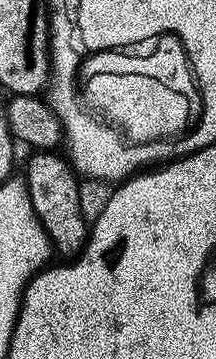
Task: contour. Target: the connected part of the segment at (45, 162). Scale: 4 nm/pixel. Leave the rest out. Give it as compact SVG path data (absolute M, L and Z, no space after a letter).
M58 151L31 152L30 162L26 165L24 180L26 190L32 199L32 207L50 240L55 254L63 253L63 258L73 259L86 246L88 236L88 217L82 214L82 193L78 190L79 174L74 172L74 166Z

